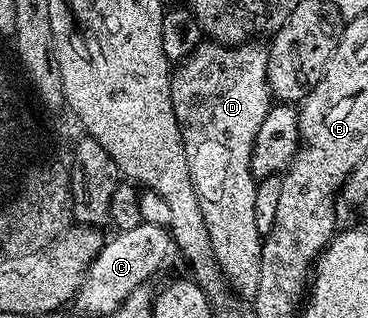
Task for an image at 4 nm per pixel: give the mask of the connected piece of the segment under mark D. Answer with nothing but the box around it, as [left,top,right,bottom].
[170,39,272,299]

